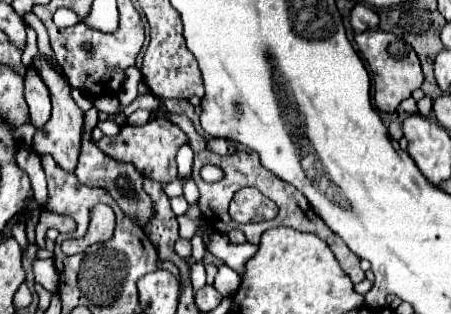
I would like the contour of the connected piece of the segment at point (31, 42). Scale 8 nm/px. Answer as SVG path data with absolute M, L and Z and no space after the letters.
M32 27L26 28L27 43L22 55L22 63L28 68L38 54L37 33Z

